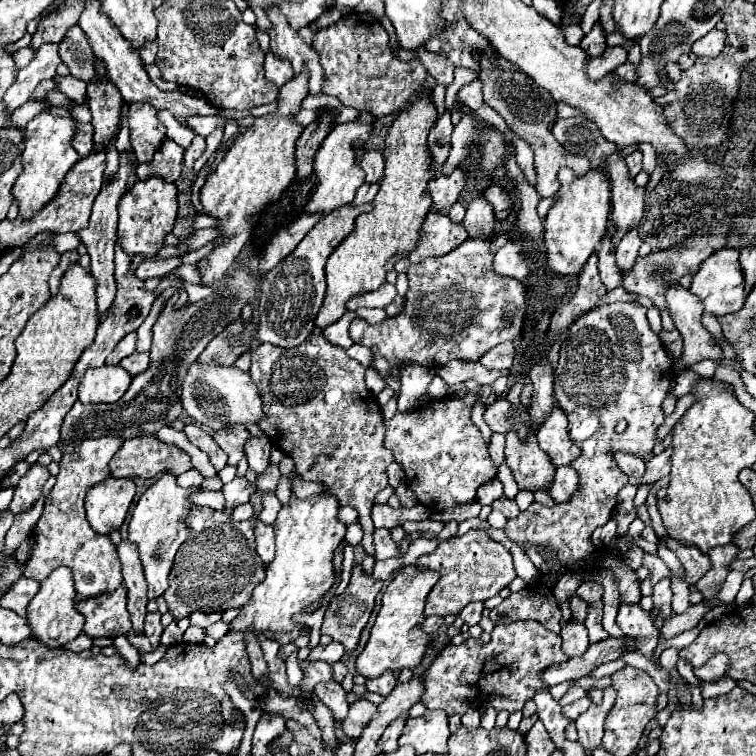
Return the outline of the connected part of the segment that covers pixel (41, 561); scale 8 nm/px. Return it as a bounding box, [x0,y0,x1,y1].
[23,437,123,599]

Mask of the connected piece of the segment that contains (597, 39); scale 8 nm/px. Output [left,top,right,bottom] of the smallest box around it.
[579,23,605,59]

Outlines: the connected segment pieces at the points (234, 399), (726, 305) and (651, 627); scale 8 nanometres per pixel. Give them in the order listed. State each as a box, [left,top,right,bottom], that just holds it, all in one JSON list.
[[183,361,267,431],[689,249,745,317],[617,603,659,663]]

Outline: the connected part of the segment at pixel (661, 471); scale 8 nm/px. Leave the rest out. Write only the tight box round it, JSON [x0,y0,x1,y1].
[643,447,671,483]

